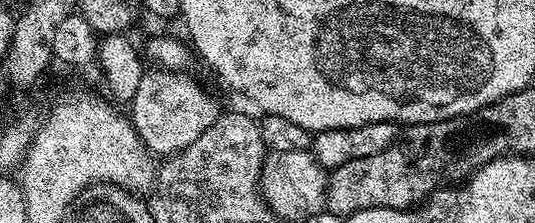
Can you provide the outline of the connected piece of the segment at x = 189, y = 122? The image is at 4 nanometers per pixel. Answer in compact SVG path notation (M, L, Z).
M150 70L139 81L139 89L128 104L127 114L133 121L135 133L154 156L178 155L187 149L187 145L191 145L191 141L195 141L202 133L207 133L207 129L211 129L211 125L215 125L215 121L223 114L223 107L191 76L192 74L180 71Z

